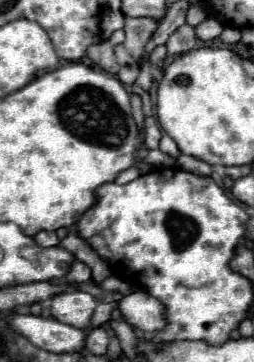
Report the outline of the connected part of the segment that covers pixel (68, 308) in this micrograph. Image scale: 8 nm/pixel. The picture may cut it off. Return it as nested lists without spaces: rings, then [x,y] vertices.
[[[76,288],[76,290],[66,290],[66,292],[56,294],[50,300],[50,312],[62,324],[86,328],[90,324],[96,304],[98,302],[94,296]]]

